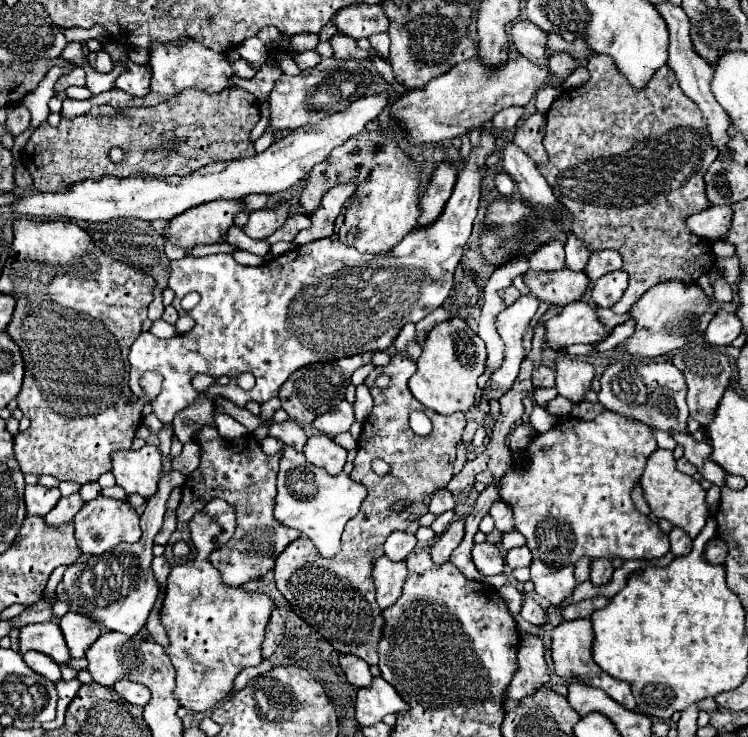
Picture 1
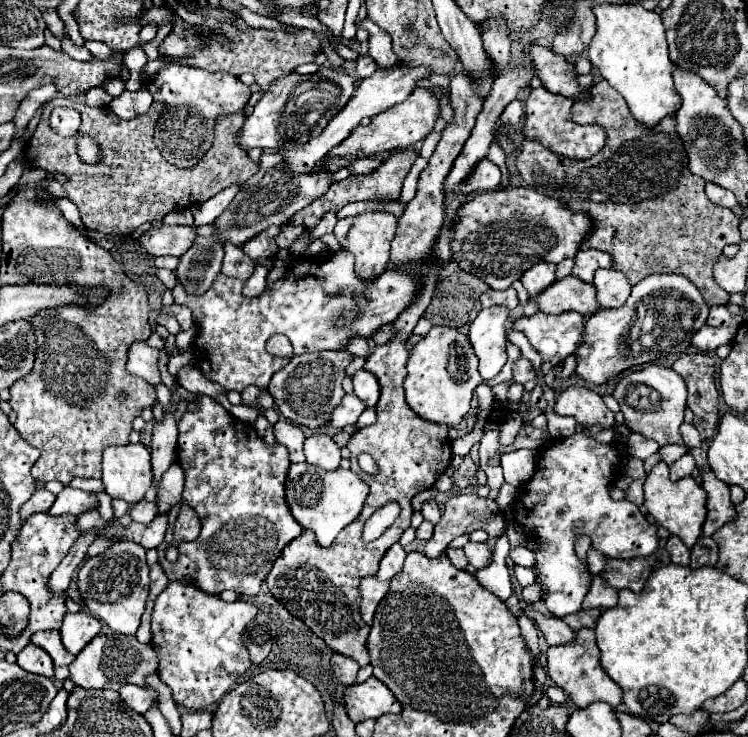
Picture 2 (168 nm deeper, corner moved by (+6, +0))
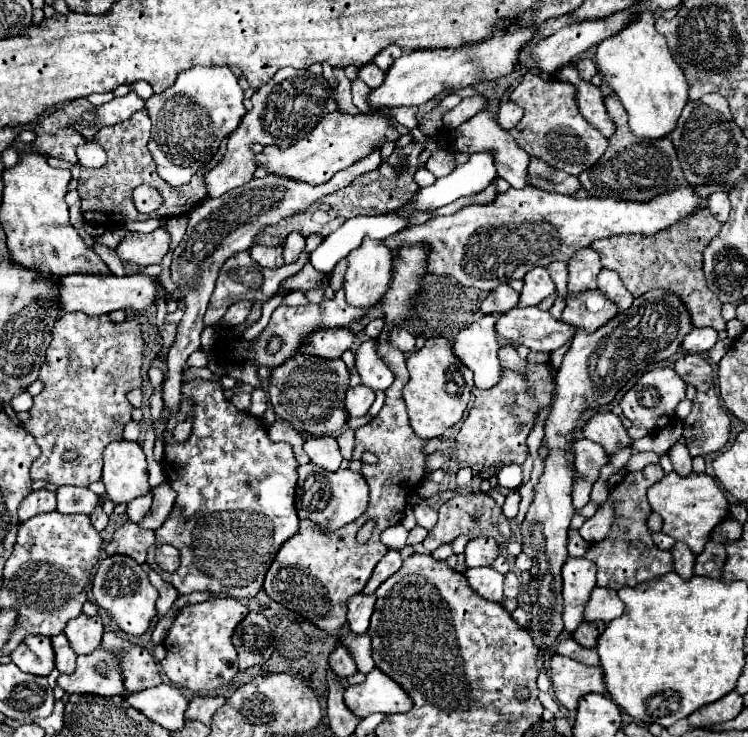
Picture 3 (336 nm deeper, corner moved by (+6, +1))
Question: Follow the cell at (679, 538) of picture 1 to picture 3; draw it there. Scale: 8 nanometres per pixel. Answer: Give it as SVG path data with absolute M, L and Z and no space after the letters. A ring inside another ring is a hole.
M674 543L674 547L670 549L672 557L674 557L674 571L682 577L682 579L690 579L694 575L694 553L688 549L686 543Z

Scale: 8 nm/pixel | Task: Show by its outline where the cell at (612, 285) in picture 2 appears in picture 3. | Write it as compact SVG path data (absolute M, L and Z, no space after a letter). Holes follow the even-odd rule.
M602 269L600 275L598 275L598 289L620 309L620 311L626 311L634 297L630 295L630 291L624 287L620 275L616 275L616 271L608 271L608 269Z

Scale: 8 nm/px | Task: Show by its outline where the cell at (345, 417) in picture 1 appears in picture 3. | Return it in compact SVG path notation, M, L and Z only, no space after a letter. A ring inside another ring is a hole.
M350 387L346 391L346 413L348 417L364 417L370 409L370 405L374 403L374 391L370 391L368 387Z

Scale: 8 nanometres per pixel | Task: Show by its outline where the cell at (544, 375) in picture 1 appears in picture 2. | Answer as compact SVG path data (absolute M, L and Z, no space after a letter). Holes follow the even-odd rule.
M520 356L520 358L514 362L512 370L514 370L514 382L526 384L528 380L534 380L534 378L536 378L536 370L532 368L532 364L530 364L524 356Z

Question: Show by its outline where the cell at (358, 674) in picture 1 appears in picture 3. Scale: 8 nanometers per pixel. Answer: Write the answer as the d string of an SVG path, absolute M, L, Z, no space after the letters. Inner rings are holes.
M336 647L334 653L330 655L330 669L332 669L340 679L346 679L346 677L350 677L350 675L356 673L356 663L352 661L352 657L348 655L346 649Z

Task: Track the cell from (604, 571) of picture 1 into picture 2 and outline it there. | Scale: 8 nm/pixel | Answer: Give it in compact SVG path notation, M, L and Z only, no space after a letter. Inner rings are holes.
M594 576L592 580L592 586L582 602L582 608L588 610L588 608L600 608L600 610L608 610L608 608L614 608L618 604L618 590L610 588L600 576Z

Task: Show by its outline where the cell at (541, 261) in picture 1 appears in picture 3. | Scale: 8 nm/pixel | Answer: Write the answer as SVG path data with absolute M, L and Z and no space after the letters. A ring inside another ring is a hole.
M534 267L534 271L528 271L524 277L524 289L520 293L520 301L516 307L534 307L540 301L544 301L548 295L556 291L554 281L548 275L546 267Z

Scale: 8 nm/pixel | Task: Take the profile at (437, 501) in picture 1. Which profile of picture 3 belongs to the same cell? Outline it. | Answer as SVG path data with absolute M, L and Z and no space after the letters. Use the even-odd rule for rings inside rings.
M422 499L422 501L414 507L414 515L416 515L418 525L424 527L424 529L428 529L428 531L436 525L436 517L438 517L438 513L436 513L436 509L434 509L432 505L428 505L426 499Z

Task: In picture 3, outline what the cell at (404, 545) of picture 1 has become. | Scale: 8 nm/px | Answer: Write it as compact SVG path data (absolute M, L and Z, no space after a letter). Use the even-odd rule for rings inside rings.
M390 549L386 557L382 557L382 561L376 565L366 589L362 593L374 593L388 577L392 577L398 569L402 567L402 555L396 549Z

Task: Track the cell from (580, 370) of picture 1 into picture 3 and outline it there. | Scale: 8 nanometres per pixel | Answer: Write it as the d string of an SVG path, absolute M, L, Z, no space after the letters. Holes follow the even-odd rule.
M612 411L596 413L590 421L586 421L586 425L582 427L582 433L586 439L600 443L608 455L614 455L620 447L626 447L632 443L620 417L614 415Z

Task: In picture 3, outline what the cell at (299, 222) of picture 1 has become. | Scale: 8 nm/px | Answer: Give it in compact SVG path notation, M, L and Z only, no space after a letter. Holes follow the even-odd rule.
M292 231L284 243L284 261L292 263L294 259L298 259L298 253L302 249L304 249L304 235L298 235L298 231Z

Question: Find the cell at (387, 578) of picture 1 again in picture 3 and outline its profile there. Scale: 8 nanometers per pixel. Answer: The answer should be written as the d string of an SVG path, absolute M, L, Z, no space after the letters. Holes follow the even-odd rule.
M358 593L348 599L348 627L354 633L368 631L374 603L376 603L376 595L366 595L366 593Z

